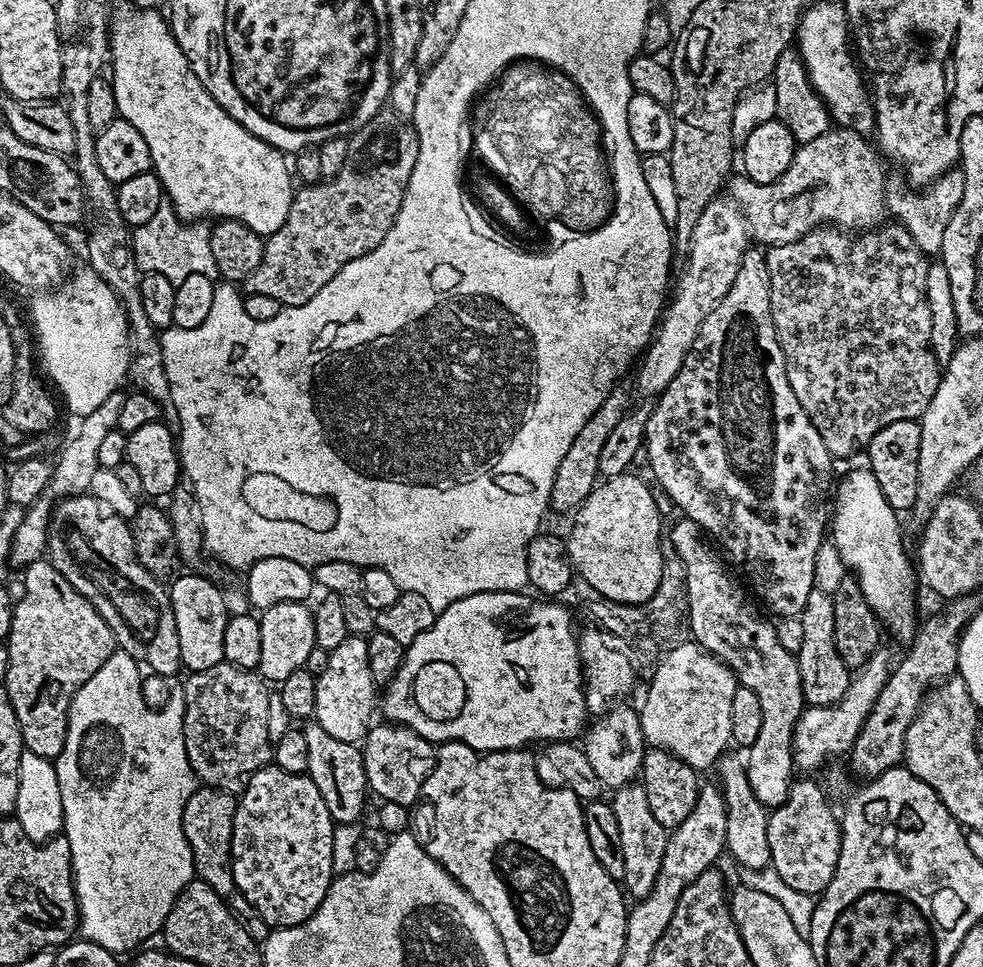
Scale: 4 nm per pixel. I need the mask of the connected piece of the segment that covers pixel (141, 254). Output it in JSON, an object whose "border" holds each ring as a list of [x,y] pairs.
{"border":[[[167,200],[160,202],[158,210],[149,222],[137,225],[130,236],[133,265],[141,273],[158,273],[168,278],[172,285],[182,284],[183,279],[193,274],[219,277],[211,246],[211,227],[205,221],[185,224]]]}

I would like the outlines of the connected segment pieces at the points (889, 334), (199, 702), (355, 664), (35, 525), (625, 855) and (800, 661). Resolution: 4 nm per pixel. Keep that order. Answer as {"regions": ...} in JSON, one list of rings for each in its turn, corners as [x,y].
{"regions":[[[[821,226],[813,232],[807,232],[789,244],[774,244],[767,249],[766,266],[769,268],[769,296],[774,330],[777,340],[781,344],[786,366],[786,378],[790,382],[790,390],[794,390],[794,398],[806,410],[812,420],[814,430],[822,438],[826,450],[833,458],[852,456],[856,451],[867,449],[870,438],[882,430],[882,426],[890,426],[890,422],[903,420],[919,421],[924,415],[926,406],[930,406],[930,398],[934,398],[934,390],[938,390],[942,375],[941,365],[937,364],[936,356],[930,346],[930,306],[924,297],[922,285],[926,282],[929,257],[920,251],[913,242],[911,234],[903,226],[884,228],[881,232],[872,232],[869,236],[860,236],[855,240],[855,235],[841,230],[836,226]]],[[[227,662],[210,666],[210,670],[193,672],[187,678],[189,680],[182,685],[186,758],[190,758],[190,766],[201,785],[239,794],[248,784],[248,777],[273,763],[274,742],[266,730],[266,710],[270,707],[269,685],[255,671],[236,668]]],[[[347,636],[342,642],[342,646],[334,646],[330,652],[330,662],[326,665],[326,670],[316,677],[316,693],[314,694],[315,723],[322,726],[334,738],[340,738],[347,744],[359,745],[364,737],[368,735],[368,729],[373,723],[372,707],[378,704],[378,686],[370,674],[370,658],[366,654],[367,639],[362,636]]],[[[123,391],[110,394],[110,398],[106,398],[106,402],[102,402],[102,406],[98,406],[98,410],[90,410],[90,414],[83,416],[77,423],[80,425],[77,426],[76,433],[65,442],[64,449],[60,452],[60,461],[57,459],[52,469],[47,494],[39,496],[30,505],[24,513],[18,530],[14,530],[10,560],[15,567],[17,564],[17,569],[25,569],[29,564],[45,555],[48,547],[48,521],[52,518],[52,509],[54,507],[54,500],[51,500],[50,497],[83,496],[88,492],[90,477],[94,475],[94,470],[100,468],[98,449],[102,443],[102,438],[106,438],[106,434],[116,428],[118,410],[122,410],[124,397],[125,393]]],[[[628,783],[615,789],[611,796],[610,803],[614,810],[614,818],[618,818],[618,835],[622,838],[622,866],[624,867],[622,888],[633,901],[644,900],[650,894],[650,890],[654,890],[658,870],[662,870],[662,854],[666,854],[666,842],[670,832],[662,826],[662,822],[658,822],[658,818],[654,818],[654,813],[650,810],[650,802],[646,799],[643,783]]],[[[813,590],[806,606],[800,611],[799,618],[803,627],[803,639],[802,648],[795,658],[805,705],[817,708],[836,704],[846,694],[850,670],[842,662],[834,642],[834,606],[831,595]]]]}

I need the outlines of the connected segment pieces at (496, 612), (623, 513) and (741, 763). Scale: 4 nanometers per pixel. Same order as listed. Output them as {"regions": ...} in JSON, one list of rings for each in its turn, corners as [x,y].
{"regions":[[[[523,591],[519,592],[483,592],[482,594],[470,594],[466,598],[462,598],[458,602],[454,602],[450,606],[446,606],[446,610],[439,613],[434,622],[434,626],[430,626],[430,630],[426,630],[426,634],[418,634],[418,638],[414,638],[414,642],[407,645],[404,649],[404,661],[402,666],[398,670],[398,674],[391,680],[391,682],[386,685],[382,692],[382,708],[384,704],[384,712],[389,721],[393,724],[401,725],[405,728],[413,728],[419,736],[426,738],[427,740],[433,742],[443,742],[445,740],[461,740],[466,746],[470,746],[474,750],[479,752],[504,752],[508,748],[524,748],[525,746],[532,746],[535,740],[540,740],[539,742],[572,742],[577,739],[585,731],[586,721],[589,719],[590,713],[587,708],[587,704],[584,701],[584,673],[582,671],[580,656],[579,656],[579,646],[577,644],[578,632],[577,629],[572,629],[572,616],[563,608],[562,605],[556,604],[560,602],[549,602],[544,598],[535,598],[536,600],[531,600],[530,597],[524,596]]],[[[632,475],[609,476],[597,483],[596,489],[576,509],[576,521],[572,524],[572,533],[567,533],[566,543],[575,575],[588,582],[605,601],[644,606],[658,591],[666,571],[664,552],[660,549],[662,513],[655,504],[653,489],[648,489],[638,477]]],[[[729,747],[725,749],[714,765],[718,774],[718,786],[723,794],[726,806],[725,847],[734,856],[743,869],[763,870],[771,865],[770,848],[766,837],[769,813],[767,807],[758,802],[749,782],[750,752],[746,747]]]]}

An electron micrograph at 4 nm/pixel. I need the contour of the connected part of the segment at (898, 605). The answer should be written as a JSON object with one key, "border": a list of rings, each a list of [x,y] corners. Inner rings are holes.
{"border":[[[861,466],[844,476],[844,481],[834,488],[834,507],[830,512],[830,541],[841,555],[847,571],[856,577],[860,593],[874,610],[877,620],[885,629],[888,628],[900,640],[911,641],[918,629],[916,620],[916,584],[918,588],[918,572],[908,561],[908,552],[904,549],[904,536],[900,533],[901,517],[886,502],[886,494],[882,494],[882,486],[878,486],[878,478],[874,478],[871,468]]]}

